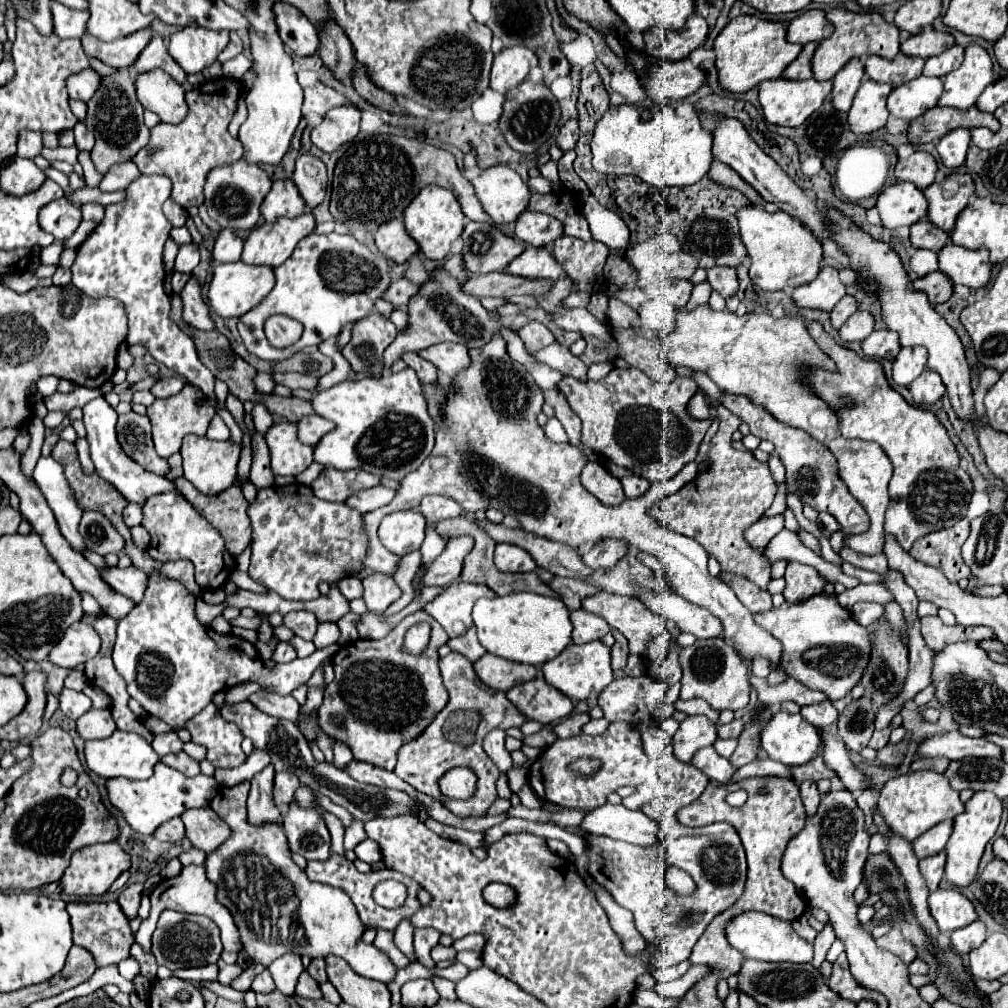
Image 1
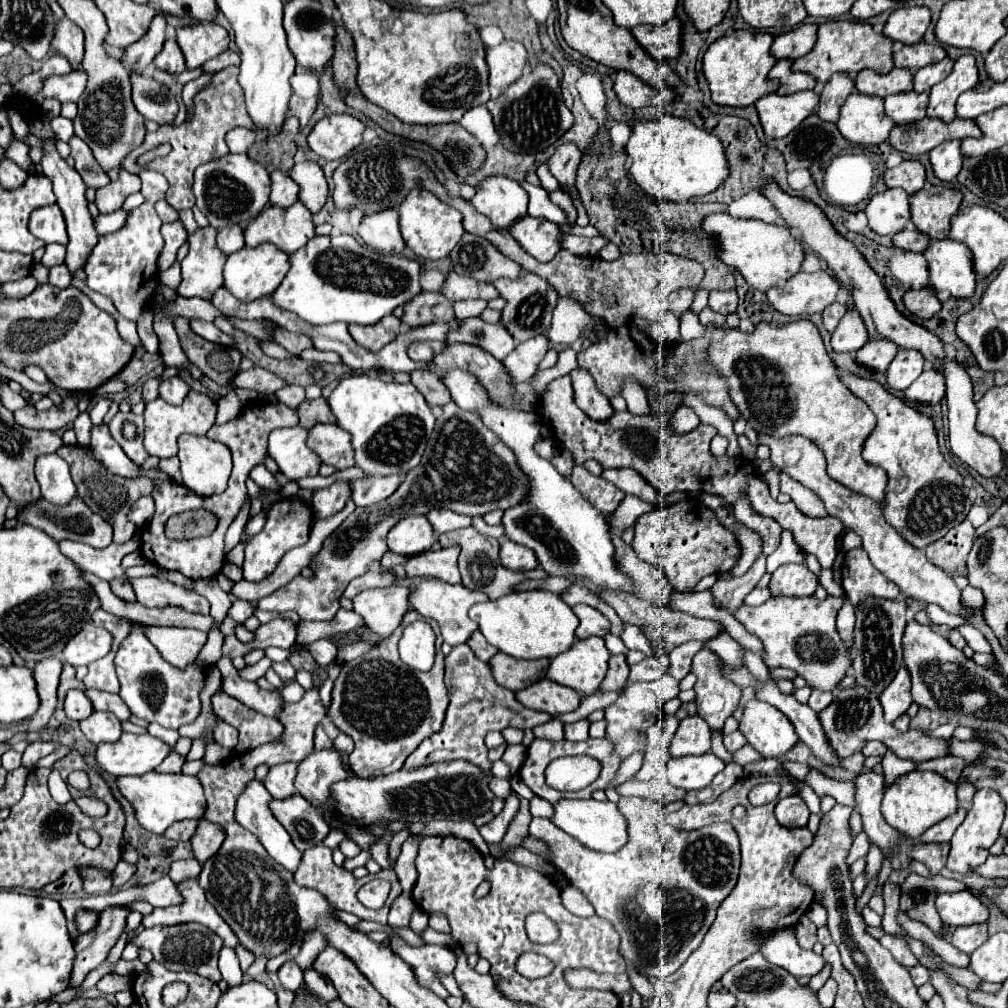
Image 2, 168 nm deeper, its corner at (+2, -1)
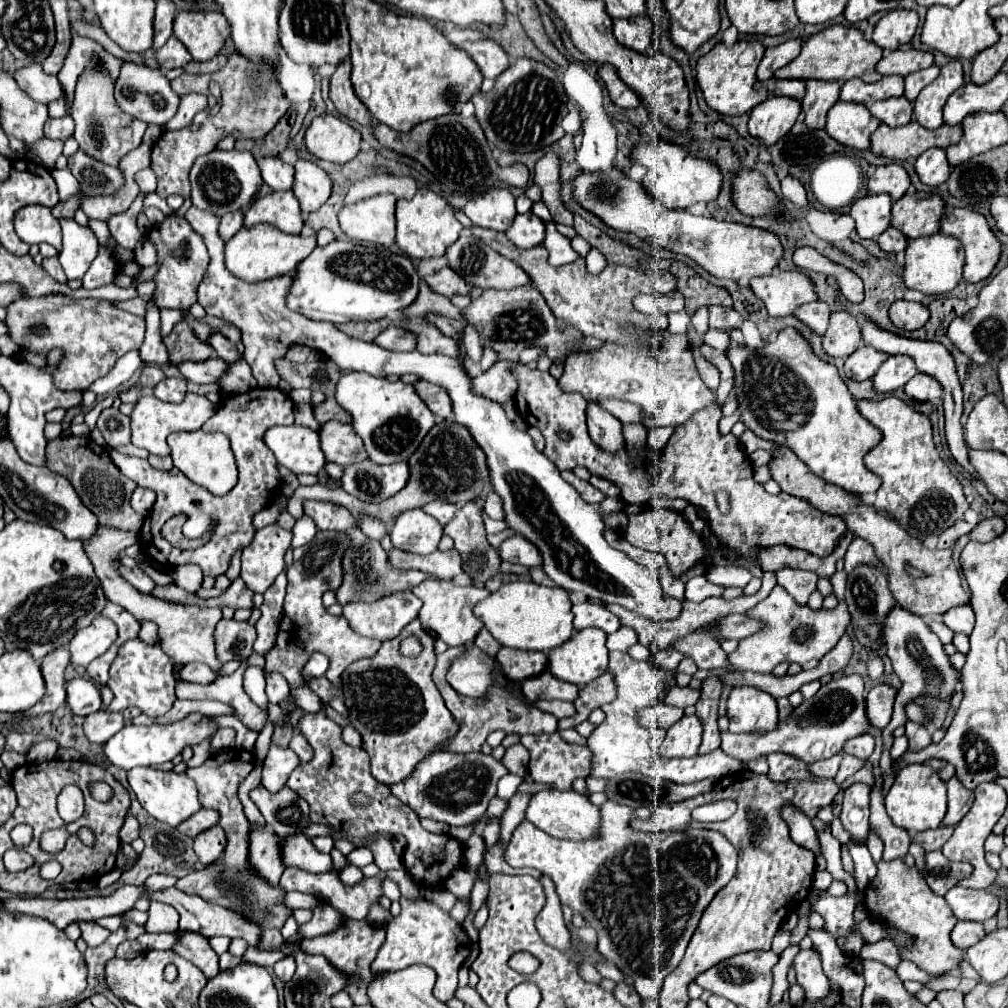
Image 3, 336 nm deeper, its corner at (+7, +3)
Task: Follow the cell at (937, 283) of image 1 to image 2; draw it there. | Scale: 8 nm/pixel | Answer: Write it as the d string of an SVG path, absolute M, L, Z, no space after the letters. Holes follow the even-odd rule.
M931 287L925 289L911 289L905 293L903 297L905 307L915 313L917 317L931 317L941 309L941 301L937 299L935 291L931 291Z

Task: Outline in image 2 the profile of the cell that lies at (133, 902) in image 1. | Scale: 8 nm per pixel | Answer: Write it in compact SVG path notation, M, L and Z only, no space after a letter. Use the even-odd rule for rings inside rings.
M107 907L99 917L97 927L75 939L75 967L71 971L69 987L79 987L87 973L107 959L109 951L127 927L127 915L129 909L123 911L123 907Z

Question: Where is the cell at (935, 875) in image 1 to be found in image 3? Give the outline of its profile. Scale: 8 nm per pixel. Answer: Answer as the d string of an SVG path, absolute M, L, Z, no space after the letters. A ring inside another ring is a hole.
M946 825L928 829L928 831L920 831L914 835L914 843L922 845L924 851L938 851L950 839L952 831L954 831L954 827L946 827Z

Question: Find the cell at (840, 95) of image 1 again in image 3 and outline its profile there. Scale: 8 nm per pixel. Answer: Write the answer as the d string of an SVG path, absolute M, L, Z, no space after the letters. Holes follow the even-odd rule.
M806 81L806 95L802 99L802 111L806 115L804 123L810 129L824 129L826 115L830 107L840 97L838 81Z

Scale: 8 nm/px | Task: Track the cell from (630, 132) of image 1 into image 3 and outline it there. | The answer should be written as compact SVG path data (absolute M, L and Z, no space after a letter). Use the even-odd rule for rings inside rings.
M666 141L642 143L636 147L632 157L634 157L636 165L642 165L648 169L646 177L642 179L642 185L666 209L688 209L694 203L710 203L720 193L722 175L720 175L718 167L710 161L684 153L684 149L678 145L672 145Z

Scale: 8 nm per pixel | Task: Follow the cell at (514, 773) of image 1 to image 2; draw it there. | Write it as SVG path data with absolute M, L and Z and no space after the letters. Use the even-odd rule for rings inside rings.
M519 796L520 808L519 813L515 815L515 819L511 821L503 841L501 841L501 847L503 849L509 849L509 847L515 847L521 843L521 839L527 835L527 827L531 823L531 813L529 813L529 799Z

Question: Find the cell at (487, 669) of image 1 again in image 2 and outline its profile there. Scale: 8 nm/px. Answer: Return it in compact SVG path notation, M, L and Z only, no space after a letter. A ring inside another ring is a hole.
M497 653L489 661L493 679L511 691L519 691L539 679L545 677L549 667L549 659L535 659L535 661L519 661L511 655Z

